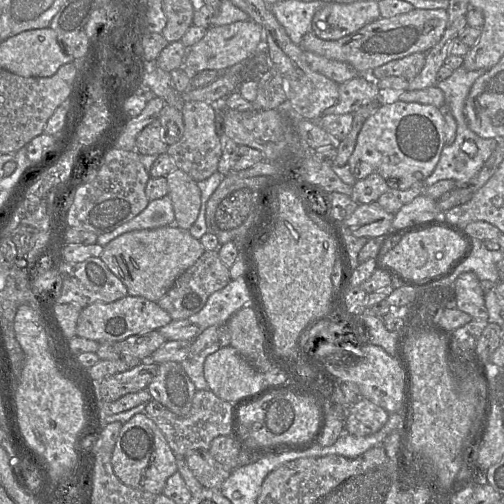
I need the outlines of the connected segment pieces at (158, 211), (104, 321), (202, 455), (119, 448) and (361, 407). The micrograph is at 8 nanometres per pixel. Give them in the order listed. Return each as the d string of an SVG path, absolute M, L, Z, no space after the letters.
M169 195L149 201L147 207L130 221L118 226L111 232L98 235L97 244L105 247L110 241L122 234L135 230L156 229L174 225L175 215Z
M127 295L111 303L95 302L84 307L77 321L76 334L95 341L119 342L133 335L158 330L171 321L169 313L157 302L141 296Z
M195 450L185 456L189 469L199 483L212 490L220 490L232 471L225 470L208 450Z
M143 412L122 425L111 464L114 474L123 484L155 495L163 492L166 480L177 471L176 455L157 425Z
M360 398L348 411L345 432L367 436L379 431L387 422L389 412L366 398Z

